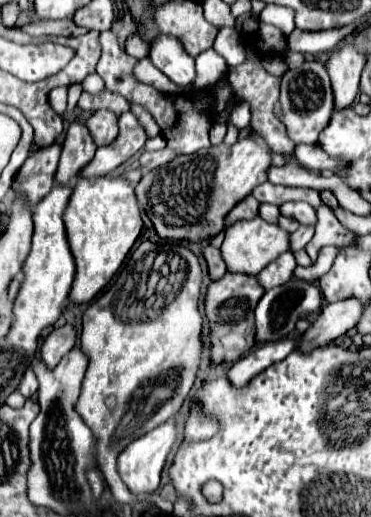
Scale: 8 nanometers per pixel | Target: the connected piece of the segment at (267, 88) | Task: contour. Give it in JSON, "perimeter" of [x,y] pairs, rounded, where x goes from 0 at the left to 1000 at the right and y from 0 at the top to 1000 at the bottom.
{"perimeter":[[[666,112],[655,124],[617,132],[612,143],[606,143],[606,155],[617,159],[617,166],[623,166],[623,174],[628,174],[633,197],[666,197],[666,201],[677,205],[677,248],[682,248],[682,255],[693,255],[693,259],[720,275],[720,282],[730,282],[736,294],[752,294],[752,298],[763,298],[763,302],[790,298],[795,279],[779,271],[779,263],[774,263],[774,255],[768,255],[768,244],[752,236],[752,228],[747,228],[741,217],[736,217],[736,205],[741,205],[741,197],[752,193],[757,151],[725,143],[725,139],[709,132],[704,120],[677,120],[677,116]]]}

